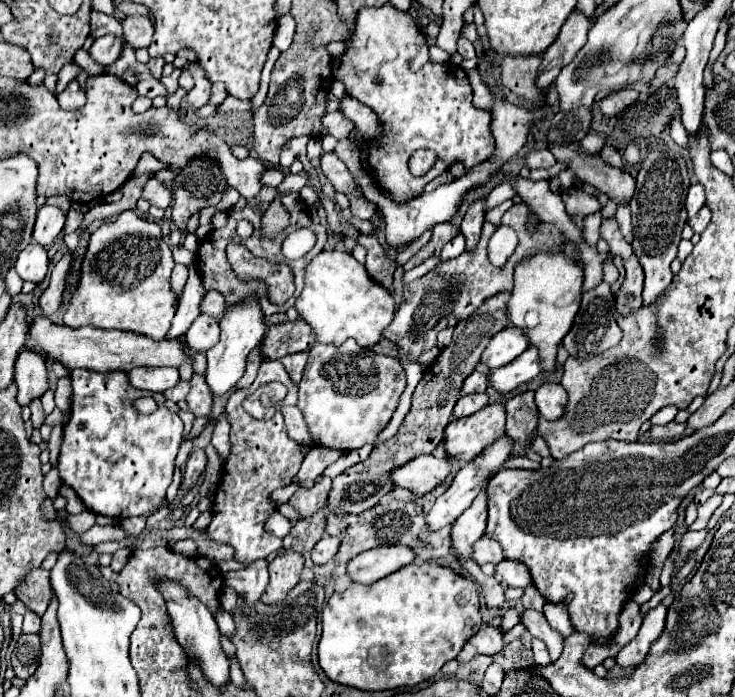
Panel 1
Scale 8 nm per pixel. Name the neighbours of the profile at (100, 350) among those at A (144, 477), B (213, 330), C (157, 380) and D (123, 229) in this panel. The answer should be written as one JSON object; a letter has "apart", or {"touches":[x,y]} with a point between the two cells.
{"A":{"touches":[98,371]},"B":{"touches":[186,343]},"C":{"touches":[152,367]},"D":{"touches":[114,329]}}

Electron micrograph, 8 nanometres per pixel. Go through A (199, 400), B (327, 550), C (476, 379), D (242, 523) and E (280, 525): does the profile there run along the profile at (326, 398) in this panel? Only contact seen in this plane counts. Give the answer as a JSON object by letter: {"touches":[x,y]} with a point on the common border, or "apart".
{"A":"apart","B":"apart","C":"apart","D":{"touches":[297,395]},"E":"apart"}

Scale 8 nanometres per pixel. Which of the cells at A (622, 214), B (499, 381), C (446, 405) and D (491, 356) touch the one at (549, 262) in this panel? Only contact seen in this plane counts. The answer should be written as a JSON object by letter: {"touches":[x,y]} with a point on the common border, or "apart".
{"A":"apart","B":{"touches":[538,355]},"C":{"touches":[507,309]},"D":{"touches":[520,331]}}

